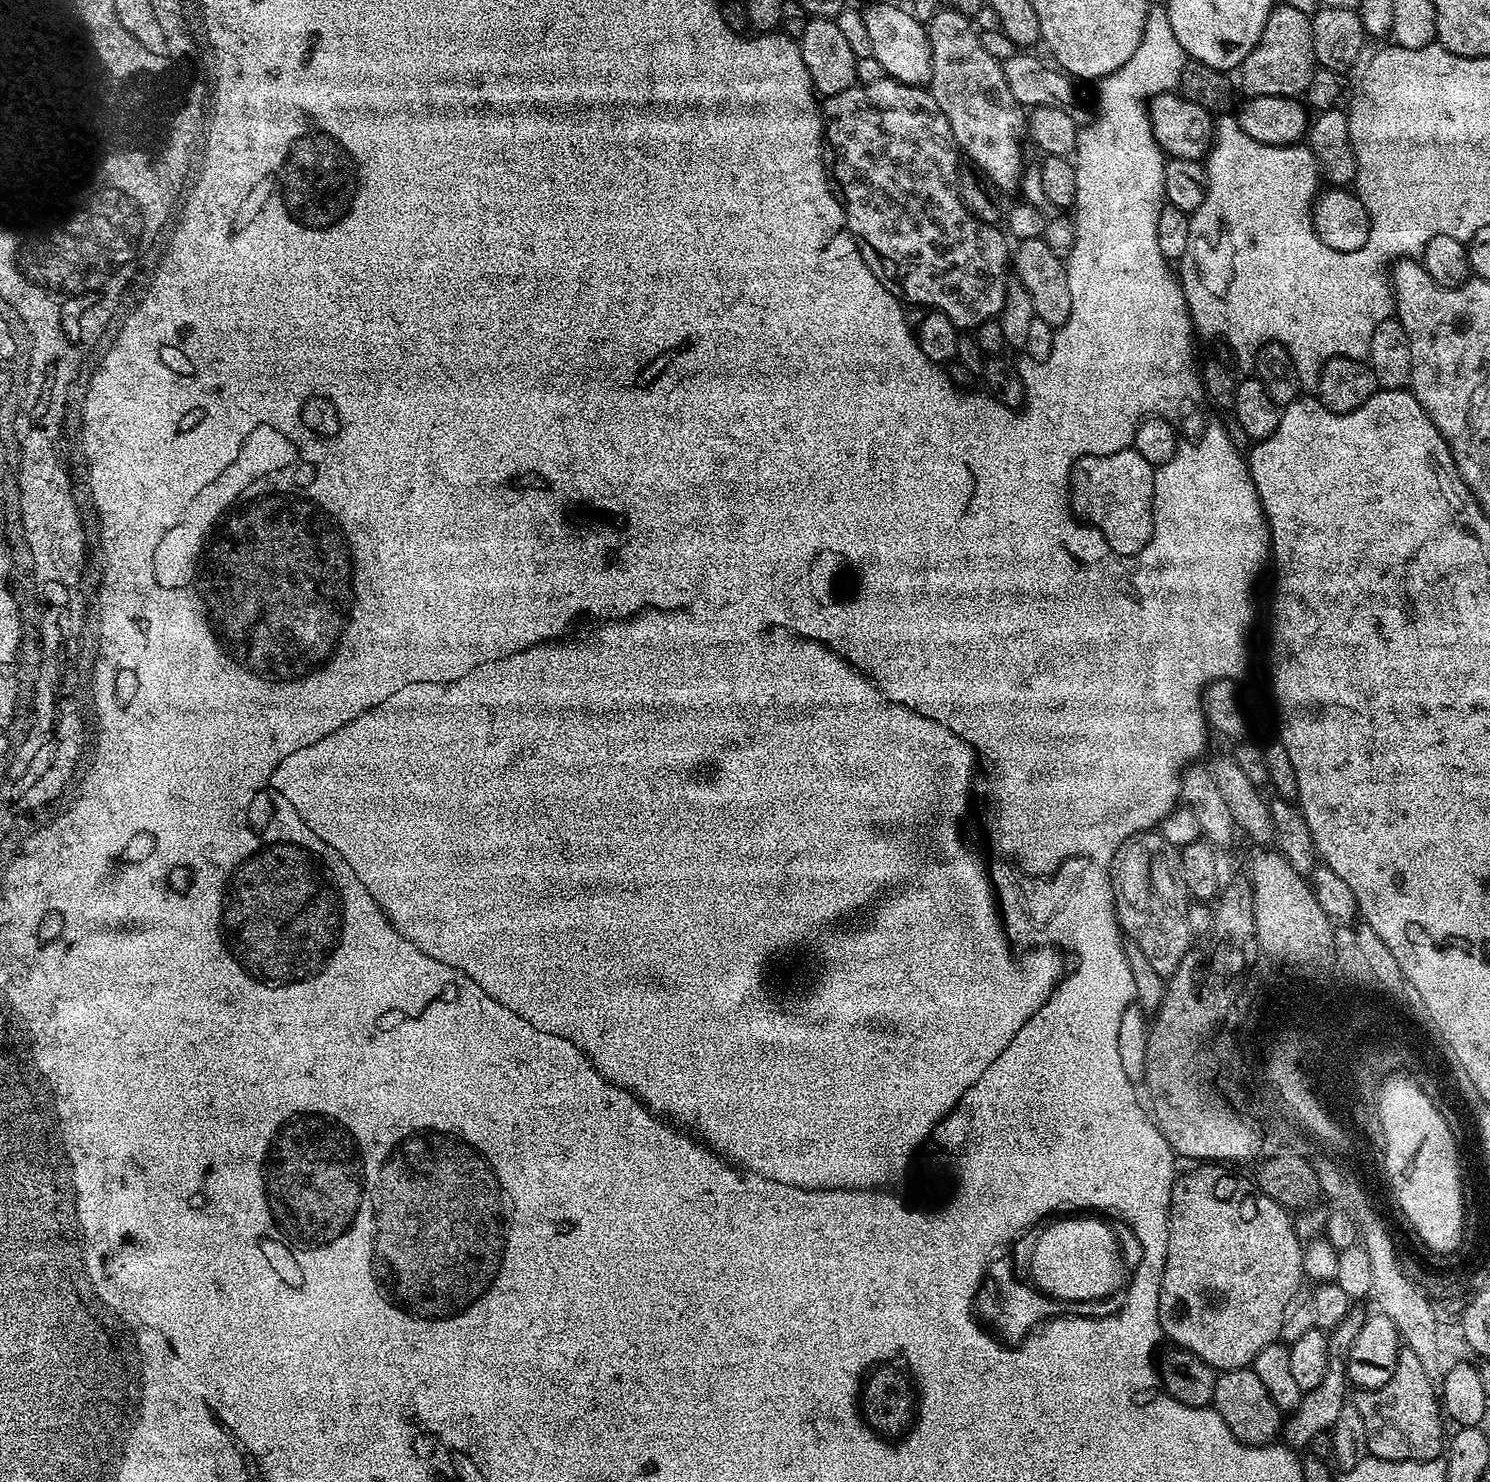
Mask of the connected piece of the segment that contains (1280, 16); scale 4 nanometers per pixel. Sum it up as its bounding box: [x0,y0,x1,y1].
[1238,4,1317,98]

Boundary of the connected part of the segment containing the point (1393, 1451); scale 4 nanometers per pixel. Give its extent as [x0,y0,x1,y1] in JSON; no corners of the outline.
[1354,1347,1445,1460]

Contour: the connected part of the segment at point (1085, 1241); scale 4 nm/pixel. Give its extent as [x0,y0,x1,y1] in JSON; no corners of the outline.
[1030,1219,1120,1303]

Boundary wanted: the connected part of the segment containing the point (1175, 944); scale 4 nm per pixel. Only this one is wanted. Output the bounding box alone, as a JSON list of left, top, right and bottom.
[1112,831,1192,974]

